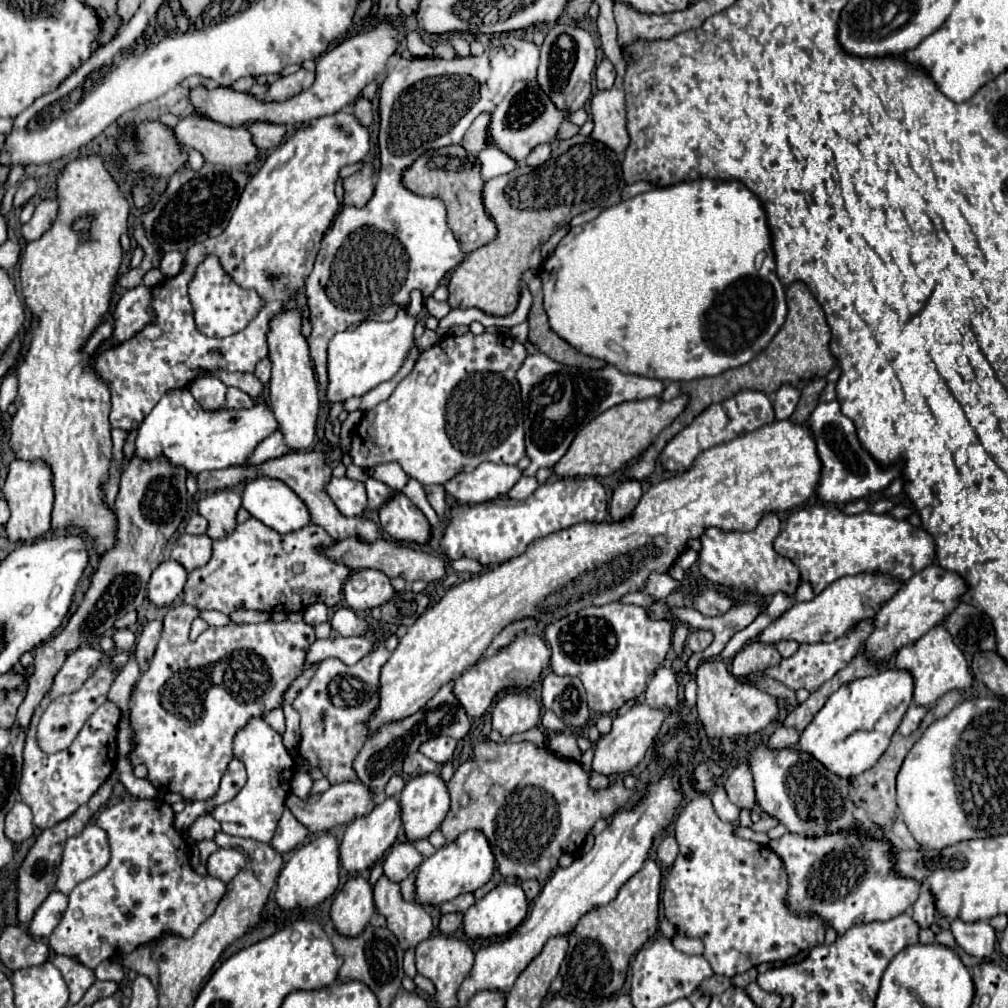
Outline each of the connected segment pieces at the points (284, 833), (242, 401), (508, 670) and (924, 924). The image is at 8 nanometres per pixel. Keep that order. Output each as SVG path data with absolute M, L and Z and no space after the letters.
M284 810L284 814L282 814L282 818L278 822L278 830L276 830L270 846L276 852L284 854L284 852L294 850L306 838L306 834L308 834L308 830L292 816L292 812Z
M228 388L226 408L248 408L248 404L252 404L252 398L246 392L238 388Z
M516 636L508 646L500 648L494 656L476 662L460 678L456 678L452 692L470 718L480 718L502 688L532 686L532 682L538 680L540 672L548 666L548 662L550 662L550 648L540 636Z
M924 888L920 892L920 898L912 906L912 918L918 922L920 928L928 928L936 920L936 906L934 906L934 894Z

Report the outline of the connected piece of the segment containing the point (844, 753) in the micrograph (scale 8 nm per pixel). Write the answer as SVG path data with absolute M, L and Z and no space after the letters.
M884 668L874 676L844 684L826 700L824 708L806 726L800 738L800 748L812 752L816 760L838 776L858 776L872 768L888 748L892 734L912 702L912 692L912 674L898 668Z

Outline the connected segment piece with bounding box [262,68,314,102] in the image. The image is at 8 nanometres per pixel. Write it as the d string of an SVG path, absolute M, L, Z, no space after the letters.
M300 68L296 74L278 78L274 84L270 84L262 100L266 100L266 102L284 102L284 100L300 94L302 90L310 88L312 82L314 82L314 72L308 72L308 70Z

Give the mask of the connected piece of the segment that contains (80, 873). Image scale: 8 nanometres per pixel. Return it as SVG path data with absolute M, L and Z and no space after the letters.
M86 824L78 836L66 840L54 890L70 894L76 884L100 872L104 864L108 864L108 836L96 824Z

